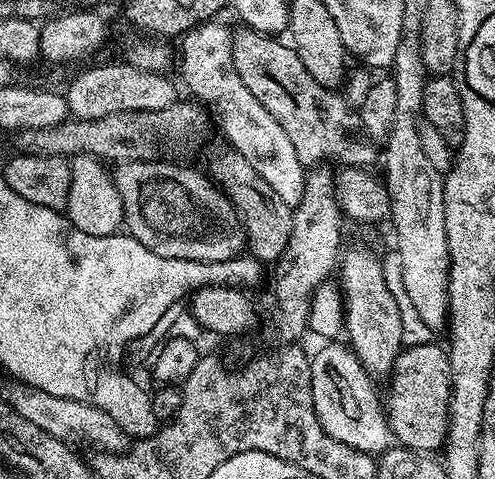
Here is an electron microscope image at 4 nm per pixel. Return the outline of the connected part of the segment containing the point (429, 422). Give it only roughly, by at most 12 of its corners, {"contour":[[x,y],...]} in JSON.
{"contour":[[438,343],[404,348],[385,393],[404,449],[447,442],[451,358]]}

